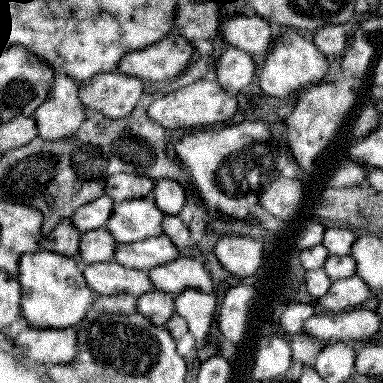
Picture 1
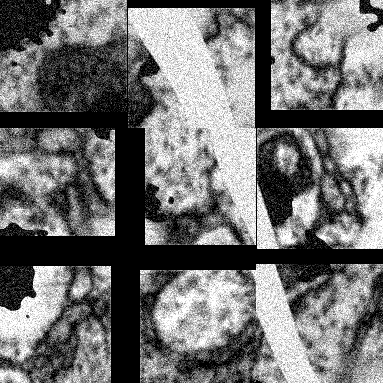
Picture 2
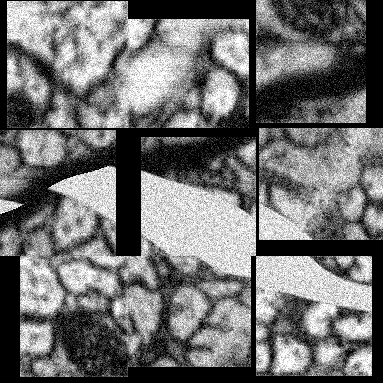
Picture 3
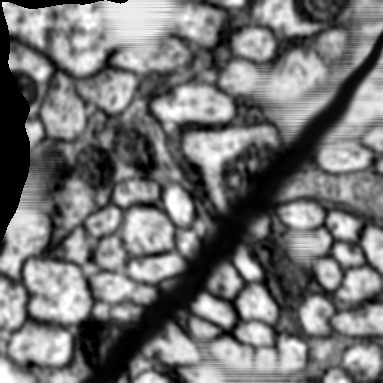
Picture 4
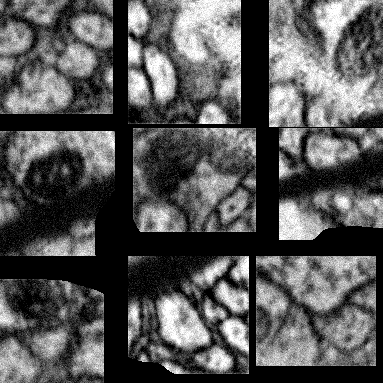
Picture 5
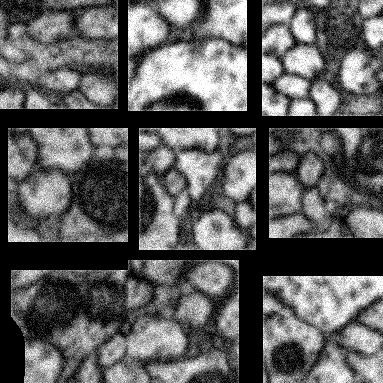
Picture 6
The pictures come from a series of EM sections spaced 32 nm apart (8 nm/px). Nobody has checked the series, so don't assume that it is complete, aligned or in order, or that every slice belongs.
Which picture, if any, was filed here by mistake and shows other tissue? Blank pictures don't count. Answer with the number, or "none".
2

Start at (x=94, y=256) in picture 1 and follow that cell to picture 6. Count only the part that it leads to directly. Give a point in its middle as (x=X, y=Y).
(x=117, y=377)

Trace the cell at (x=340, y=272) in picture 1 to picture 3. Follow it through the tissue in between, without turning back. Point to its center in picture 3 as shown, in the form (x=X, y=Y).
(x=377, y=219)

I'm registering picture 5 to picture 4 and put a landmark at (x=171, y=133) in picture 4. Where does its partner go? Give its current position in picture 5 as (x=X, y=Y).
(x=298, y=10)

